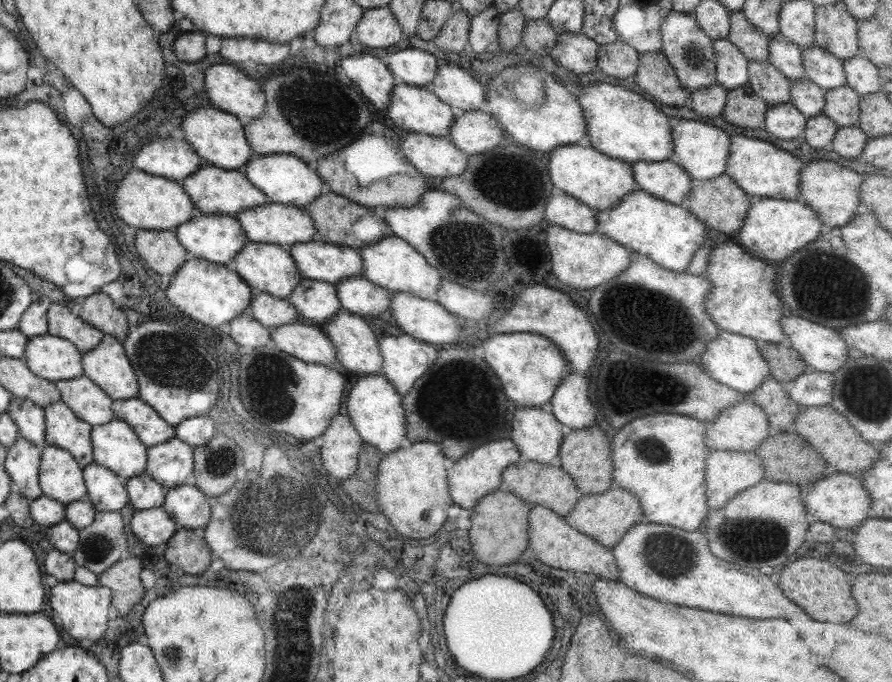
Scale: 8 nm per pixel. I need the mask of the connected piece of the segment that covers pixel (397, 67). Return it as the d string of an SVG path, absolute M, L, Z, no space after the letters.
M410 46L391 52L385 63L398 82L414 87L428 88L437 73L435 56Z

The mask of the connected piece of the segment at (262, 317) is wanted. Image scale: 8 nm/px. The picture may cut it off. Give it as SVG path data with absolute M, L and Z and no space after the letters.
M265 292L253 293L247 310L265 329L297 322L297 312L285 299L271 297Z

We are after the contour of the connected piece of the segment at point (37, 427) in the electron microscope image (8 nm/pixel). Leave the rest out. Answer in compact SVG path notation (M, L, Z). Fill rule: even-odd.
M12 397L6 413L18 428L18 437L37 447L45 446L45 427L43 409L33 401Z

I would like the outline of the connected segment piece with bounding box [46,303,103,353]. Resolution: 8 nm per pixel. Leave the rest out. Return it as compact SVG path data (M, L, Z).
M51 303L46 313L47 333L50 336L60 337L80 352L89 352L101 341L103 334L89 324L71 315L69 307L58 303Z

